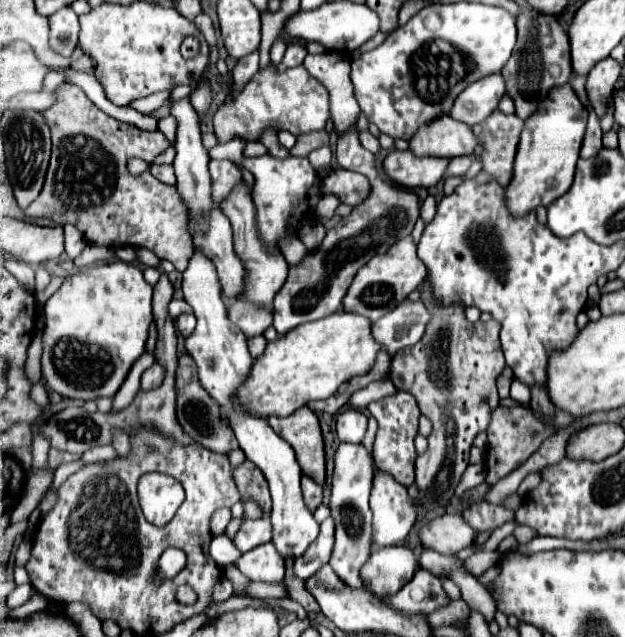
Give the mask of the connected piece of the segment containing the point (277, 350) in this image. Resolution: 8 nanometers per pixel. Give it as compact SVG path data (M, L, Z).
M337 312L329 318L307 322L305 326L295 326L289 334L277 338L275 342L269 342L265 352L253 362L253 370L249 372L249 378L245 378L245 386L237 392L237 406L241 406L241 410L249 414L257 414L257 418L289 416L291 412L295 412L311 400L329 398L349 378L369 372L379 350L383 348L373 340L369 320L359 314Z

